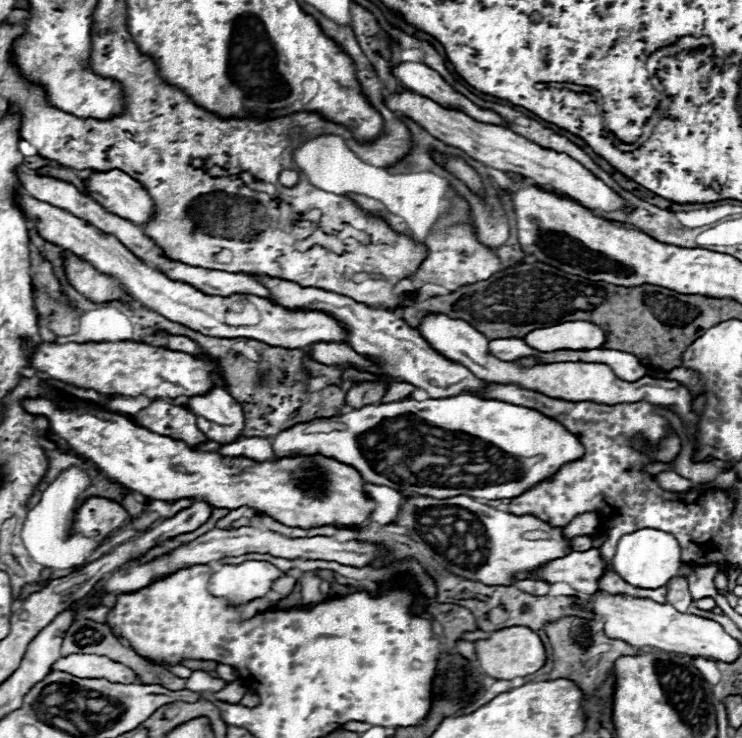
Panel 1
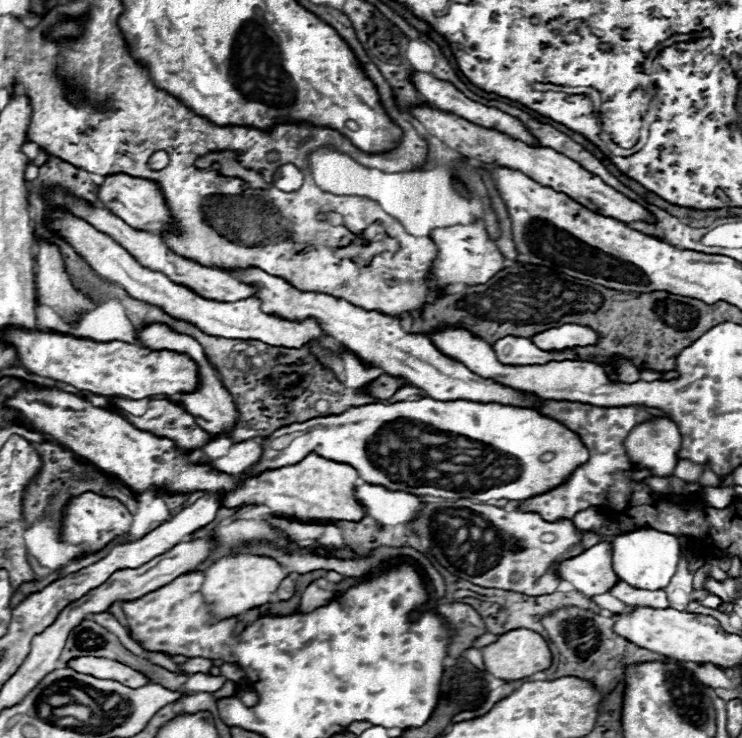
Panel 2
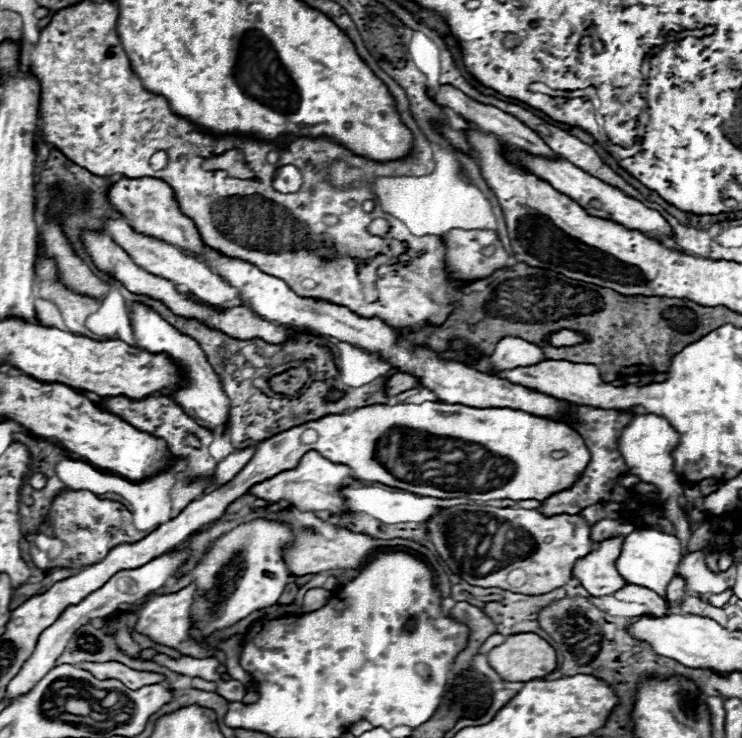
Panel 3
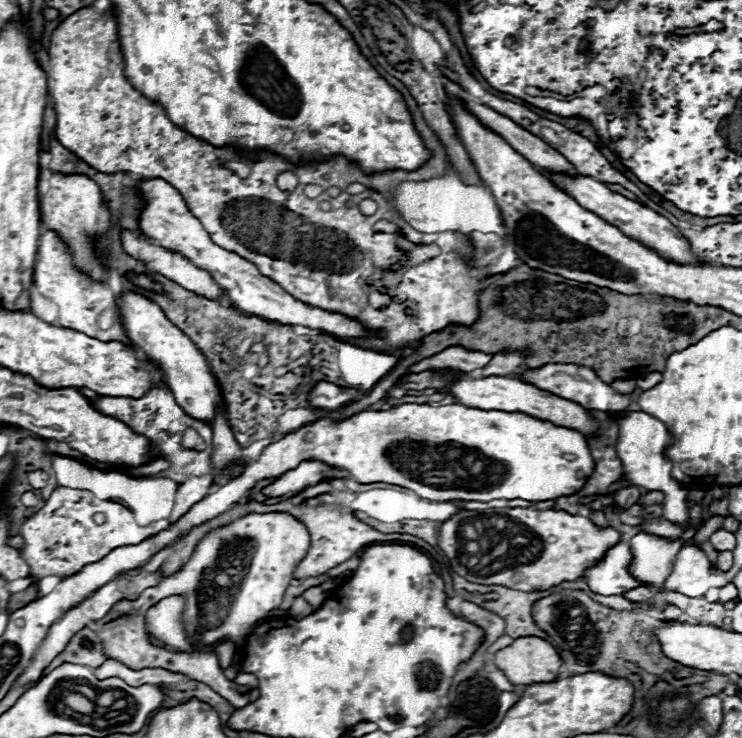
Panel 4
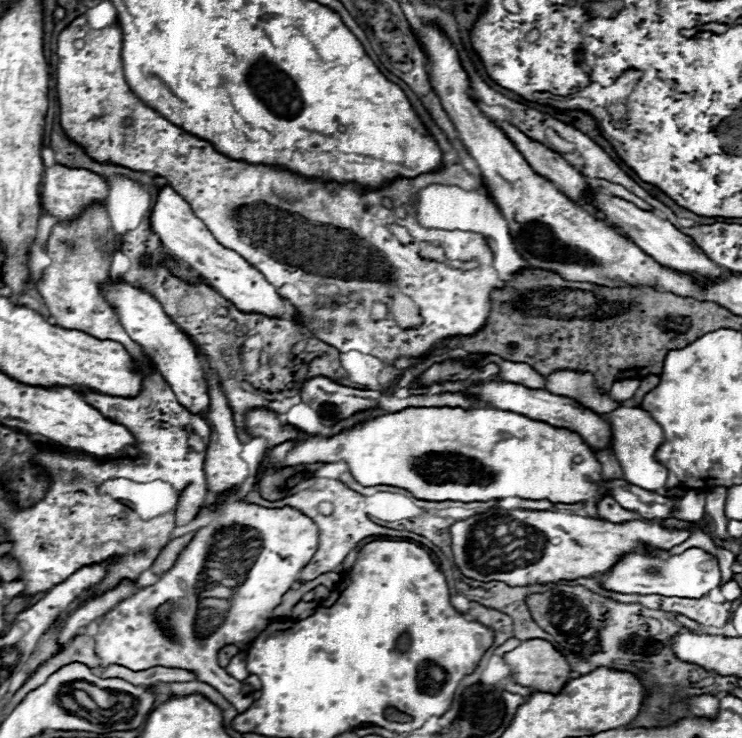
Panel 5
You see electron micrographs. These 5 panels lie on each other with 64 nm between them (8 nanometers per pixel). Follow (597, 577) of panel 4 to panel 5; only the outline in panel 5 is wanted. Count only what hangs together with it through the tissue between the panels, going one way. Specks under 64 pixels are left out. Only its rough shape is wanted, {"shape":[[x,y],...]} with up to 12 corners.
{"shape":[[708,552],[630,554],[604,586],[622,594],[702,598],[712,580]]}

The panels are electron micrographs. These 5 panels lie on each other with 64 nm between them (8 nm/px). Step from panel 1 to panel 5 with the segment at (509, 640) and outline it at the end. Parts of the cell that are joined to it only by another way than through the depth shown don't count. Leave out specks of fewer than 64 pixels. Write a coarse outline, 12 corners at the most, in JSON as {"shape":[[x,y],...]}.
{"shape":[[546,640],[504,654],[516,684],[558,694],[570,664]]}

